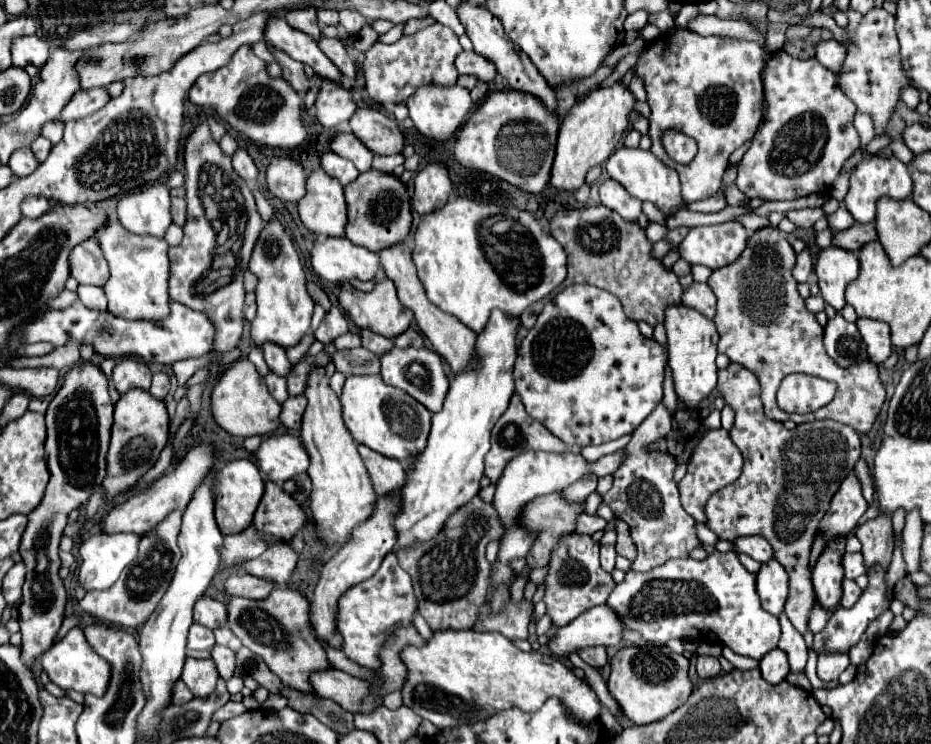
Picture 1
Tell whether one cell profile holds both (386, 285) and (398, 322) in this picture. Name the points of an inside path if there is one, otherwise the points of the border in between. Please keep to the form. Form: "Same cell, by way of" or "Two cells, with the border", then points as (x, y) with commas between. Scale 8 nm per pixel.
Same cell, by way of (396, 322)

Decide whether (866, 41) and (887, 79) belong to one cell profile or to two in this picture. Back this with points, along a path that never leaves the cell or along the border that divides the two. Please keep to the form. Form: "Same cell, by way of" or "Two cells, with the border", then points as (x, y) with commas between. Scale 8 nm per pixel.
Same cell, by way of (873, 61)

